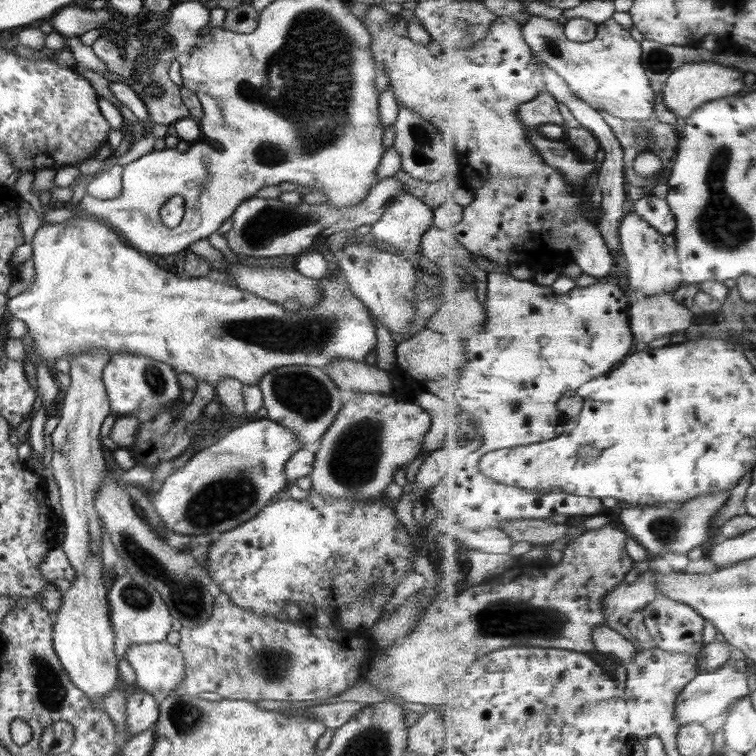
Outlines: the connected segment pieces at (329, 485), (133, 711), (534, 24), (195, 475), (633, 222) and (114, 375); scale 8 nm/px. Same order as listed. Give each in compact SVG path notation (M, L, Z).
M398 389L391 393L354 393L354 397L343 401L338 414L322 435L319 442L321 448L315 453L314 463L309 478L311 490L318 496L332 498L352 498L366 501L382 499L386 488L393 482L395 473L401 469L412 470L425 455L423 449L424 436L430 430L432 417L426 409L411 400L407 390Z
M139 689L127 691L128 736L134 736L154 727L159 718L159 698Z
M532 16L532 20L523 25L528 45L546 65L564 76L578 97L599 111L608 110L613 116L644 122L655 116L658 95L645 67L643 44L634 40L630 31L612 17L599 24L595 40L576 43L567 38L559 19Z
M257 417L224 432L202 450L192 453L181 468L165 479L157 492L149 492L159 520L176 534L200 536L224 533L253 518L284 489L284 464L299 450L290 428Z
M637 211L628 214L621 226L622 251L626 273L628 276L630 294L633 299L638 297L650 298L658 294L676 292L684 283L681 258L677 245L666 244L666 234L660 232Z
M112 354L104 367L102 380L115 416L151 417L167 404L178 402L182 392L177 373L164 362L139 354Z

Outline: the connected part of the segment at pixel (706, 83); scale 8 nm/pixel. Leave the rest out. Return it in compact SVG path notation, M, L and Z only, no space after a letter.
M694 61L672 73L665 86L665 102L676 115L688 119L698 108L716 100L738 94L746 88L746 73L738 67L723 66L718 62Z

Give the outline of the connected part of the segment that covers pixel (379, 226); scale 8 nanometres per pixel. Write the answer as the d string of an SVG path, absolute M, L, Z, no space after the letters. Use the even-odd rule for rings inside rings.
M410 193L402 194L396 202L392 202L384 211L378 222L372 225L372 236L376 241L384 242L398 250L398 254L404 256L408 262L412 262L416 269L424 268L424 261L421 255L420 242L422 236L433 224L433 210L424 204L419 198Z

